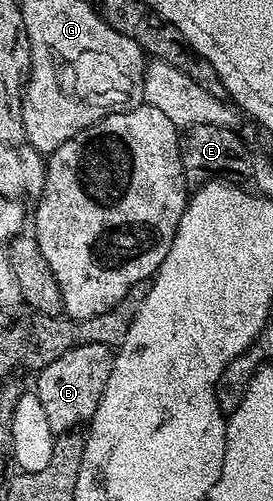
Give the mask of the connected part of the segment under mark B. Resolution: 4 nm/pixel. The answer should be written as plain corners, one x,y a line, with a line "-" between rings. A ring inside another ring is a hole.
84,344
64,352
64,356
56,356
52,364
37,371
36,393
44,404
44,413
48,416
48,424
54,435
71,433
81,422
82,425
89,423
100,404
100,396
104,396
114,356
115,351
104,344

